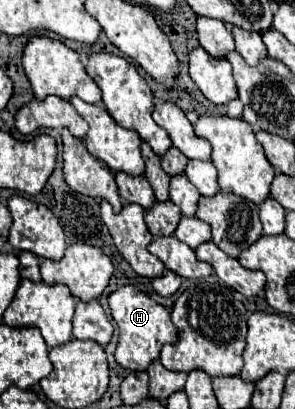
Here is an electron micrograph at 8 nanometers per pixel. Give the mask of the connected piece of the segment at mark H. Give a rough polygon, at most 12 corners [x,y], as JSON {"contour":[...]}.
{"contour":[[132,285],[110,293],[114,357],[142,371],[178,331],[168,309]]}

